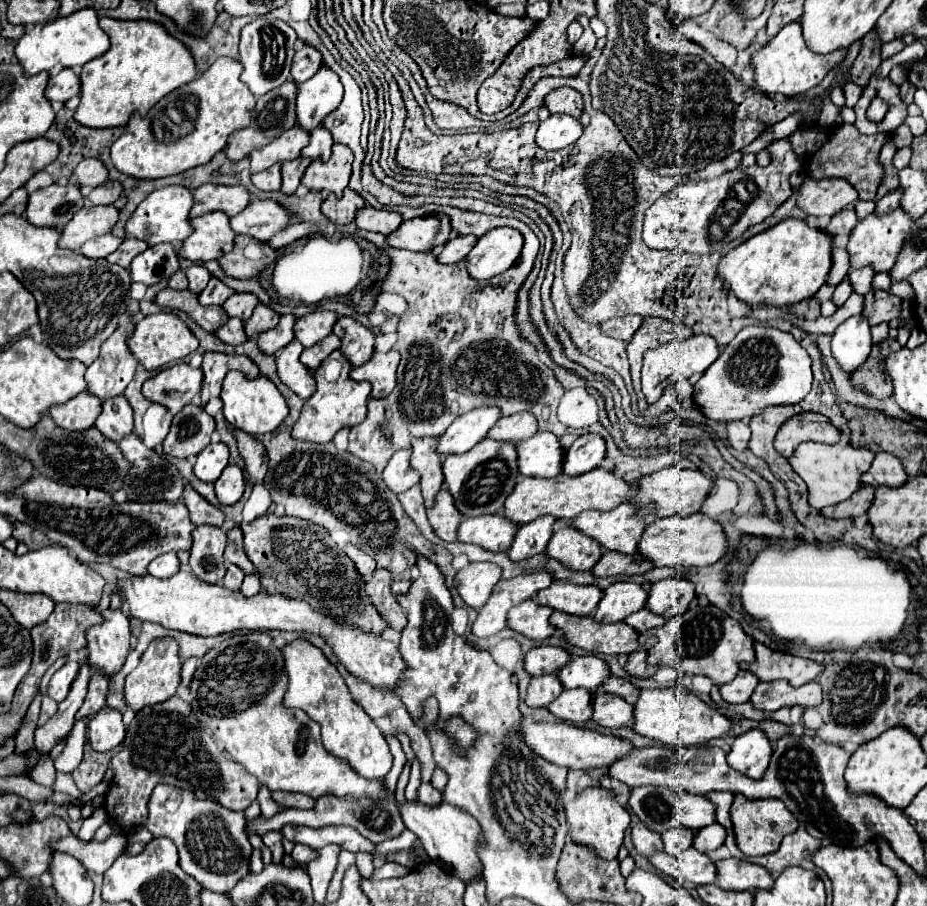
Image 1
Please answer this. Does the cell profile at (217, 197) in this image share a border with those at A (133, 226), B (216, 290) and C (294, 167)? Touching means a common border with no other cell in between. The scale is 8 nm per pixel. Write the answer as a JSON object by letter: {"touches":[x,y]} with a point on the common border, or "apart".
{"A":{"touches":[192,204]},"B":"apart","C":"apart"}

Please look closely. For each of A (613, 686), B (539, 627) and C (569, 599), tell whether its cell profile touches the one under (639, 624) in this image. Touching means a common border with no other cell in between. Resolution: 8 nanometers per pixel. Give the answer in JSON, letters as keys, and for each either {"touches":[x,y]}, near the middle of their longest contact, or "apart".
{"A":"apart","B":"apart","C":"apart"}

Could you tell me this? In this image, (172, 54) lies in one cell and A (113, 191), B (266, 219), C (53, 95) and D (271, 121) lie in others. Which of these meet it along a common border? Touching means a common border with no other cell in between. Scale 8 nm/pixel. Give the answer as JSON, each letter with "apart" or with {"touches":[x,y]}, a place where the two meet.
{"A":"apart","B":"apart","C":{"touches":[79,83]},"D":"apart"}

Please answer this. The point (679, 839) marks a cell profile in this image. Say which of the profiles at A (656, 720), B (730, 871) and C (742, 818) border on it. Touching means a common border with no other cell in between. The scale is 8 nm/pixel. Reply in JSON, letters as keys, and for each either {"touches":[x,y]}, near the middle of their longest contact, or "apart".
{"A":"apart","B":"apart","C":"apart"}

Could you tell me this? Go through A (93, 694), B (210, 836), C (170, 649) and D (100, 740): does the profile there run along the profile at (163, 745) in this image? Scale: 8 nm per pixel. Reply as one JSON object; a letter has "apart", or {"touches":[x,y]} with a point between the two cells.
{"A":"apart","B":{"touches":[192,792]},"C":{"touches":[156,704]},"D":{"touches":[123,739]}}

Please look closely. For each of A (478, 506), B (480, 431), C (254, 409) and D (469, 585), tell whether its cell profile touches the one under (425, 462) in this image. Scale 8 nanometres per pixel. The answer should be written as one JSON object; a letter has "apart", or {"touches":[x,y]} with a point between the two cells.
{"A":{"touches":[442,470]},"B":{"touches":[436,448]},"C":"apart","D":"apart"}

